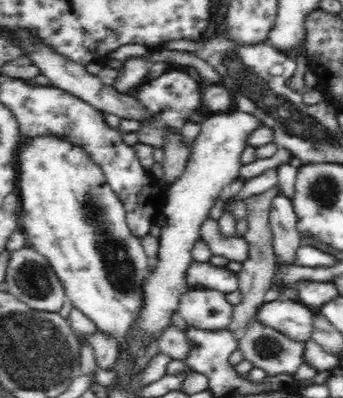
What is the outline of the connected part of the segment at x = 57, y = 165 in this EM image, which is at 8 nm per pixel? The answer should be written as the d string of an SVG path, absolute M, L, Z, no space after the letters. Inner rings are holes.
M38 135L32 137L32 140L24 140L18 148L18 168L20 172L20 180L17 180L17 188L20 188L20 198L22 198L22 208L19 212L19 225L20 232L26 237L28 247L32 247L34 251L42 254L52 269L56 272L58 279L62 281L63 288L66 295L72 301L72 305L79 311L82 311L100 331L104 333L112 333L116 337L116 342L122 341L123 337L127 336L127 328L130 328L132 318L139 313L140 302L143 301L143 278L146 276L147 269L149 268L149 258L144 253L144 248L141 244L141 238L136 237L130 230L126 222L126 209L125 204L118 199L117 193L110 187L106 181L105 172L94 159L86 153L86 149L80 145L70 143L68 139L60 139L54 135Z

